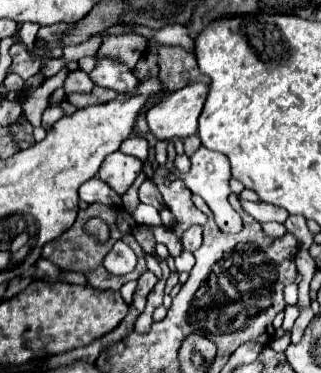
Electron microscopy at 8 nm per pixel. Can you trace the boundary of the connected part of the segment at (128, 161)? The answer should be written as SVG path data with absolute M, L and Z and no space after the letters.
M116 152L116 154L110 154L110 158L102 162L98 178L106 182L118 196L124 196L140 172L142 172L140 160L136 160L134 156Z

